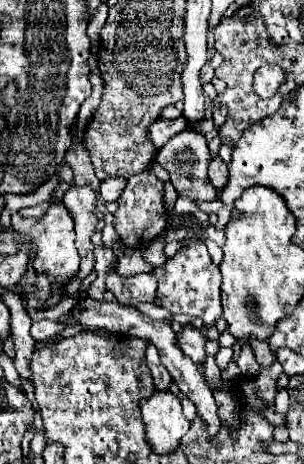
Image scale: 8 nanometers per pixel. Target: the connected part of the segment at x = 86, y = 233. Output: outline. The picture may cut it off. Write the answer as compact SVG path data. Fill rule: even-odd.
M73 185L63 195L63 203L75 221L75 233L77 233L75 245L81 255L81 267L77 271L77 277L81 277L81 279L85 279L95 265L93 243L91 243L91 237L93 237L95 225L97 225L95 199L97 199L97 193L91 187L77 187L77 185Z

